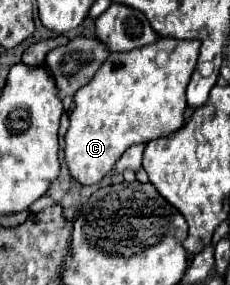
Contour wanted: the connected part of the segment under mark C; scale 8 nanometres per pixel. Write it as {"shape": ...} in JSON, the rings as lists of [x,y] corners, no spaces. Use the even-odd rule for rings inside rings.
{"shape":[[[167,39],[129,53],[109,53],[97,75],[73,97],[75,109],[69,115],[65,159],[81,185],[99,183],[131,145],[169,137],[183,125],[185,89],[197,65],[199,47],[201,41],[177,41],[165,67],[157,67],[155,55],[159,49],[169,49]]]}

